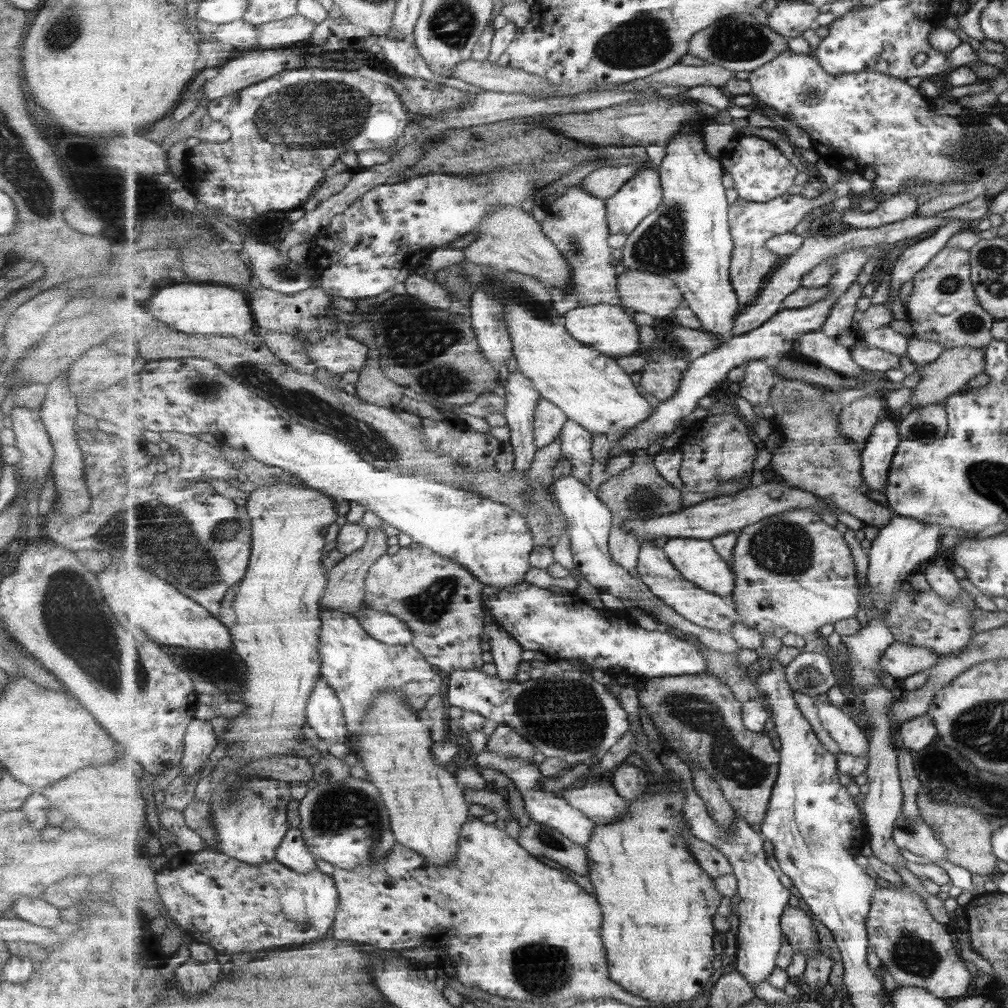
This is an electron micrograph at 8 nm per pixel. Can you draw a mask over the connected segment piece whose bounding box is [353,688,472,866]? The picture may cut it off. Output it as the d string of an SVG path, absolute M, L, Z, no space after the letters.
M394 688L376 698L363 720L364 730L353 740L357 741L367 779L381 791L398 844L418 852L435 866L450 864L458 858L462 828L472 817L454 768L439 764L432 753L435 741L431 740L431 721L412 712L404 693Z

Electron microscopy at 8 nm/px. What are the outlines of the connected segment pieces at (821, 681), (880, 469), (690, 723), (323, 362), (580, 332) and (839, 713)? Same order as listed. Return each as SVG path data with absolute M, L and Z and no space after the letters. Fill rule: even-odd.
M802 652L785 667L785 673L794 690L814 697L825 694L833 686L839 685L829 656L819 652Z
M885 416L875 426L862 450L862 473L870 490L886 492L890 468L903 440L895 418Z
M702 673L702 674L687 674L685 676L667 676L663 678L649 678L649 677L639 677L639 676L625 676L621 674L621 678L617 680L620 684L638 684L638 695L640 698L641 706L646 708L654 726L659 730L661 737L664 740L669 740L669 745L671 746L671 740L678 738L682 742L682 752L677 752L684 760L687 765L690 764L690 760L698 762L708 773L711 778L714 778L724 792L725 798L730 802L733 809L736 810L737 817L745 819L755 830L762 832L762 826L767 817L767 809L769 809L769 803L774 792L775 783L778 781L779 769L780 769L780 750L777 750L773 746L773 740L769 736L765 735L764 732L755 732L749 730L746 727L746 723L743 720L742 705L743 702L736 697L734 690L721 678L715 678L713 674Z
M336 333L321 338L318 343L306 342L306 347L318 368L326 368L339 375L359 373L370 362L369 346L345 334Z
M608 304L587 305L574 308L563 317L569 334L585 346L595 347L599 352L616 358L641 353L639 325L633 321L633 315L626 307Z
M818 700L819 716L830 735L839 743L840 752L853 756L865 756L870 753L870 740L863 728L859 728L842 707L826 700Z

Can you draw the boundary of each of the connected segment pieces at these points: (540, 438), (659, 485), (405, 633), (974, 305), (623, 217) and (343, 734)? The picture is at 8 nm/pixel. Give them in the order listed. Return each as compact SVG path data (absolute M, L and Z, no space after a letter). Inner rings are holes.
M539 398L534 422L538 450L553 444L561 436L563 427L569 419L560 406L546 398Z
M631 449L628 452L634 456L634 463L615 478L609 478L598 485L596 490L597 496L612 510L616 520L650 519L685 508L681 505L682 490L677 490L661 476L647 449Z
M365 606L357 612L361 626L381 642L390 645L406 645L413 642L414 632L410 626L397 616L389 613L379 612Z
M945 247L914 276L906 310L907 320L914 330L912 336L938 342L945 350L961 346L986 348L994 341L992 329L996 318L979 304L972 281L971 257L970 249Z
M651 166L639 171L607 200L611 234L630 235L662 205L663 197L660 171Z
M322 677L308 704L308 724L326 744L343 744L351 735L346 716L338 694Z

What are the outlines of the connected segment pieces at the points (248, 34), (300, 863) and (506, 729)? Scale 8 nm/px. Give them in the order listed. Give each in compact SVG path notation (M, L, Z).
M241 19L234 23L215 26L209 34L208 41L213 43L216 39L227 49L234 47L241 51L253 50L257 47L258 30L253 23Z
M299 827L287 831L279 845L277 860L299 874L309 874L316 869L314 854L311 854L310 846L307 846Z
M499 724L487 739L485 749L496 752L499 756L512 756L533 762L533 754L537 748L511 726Z

